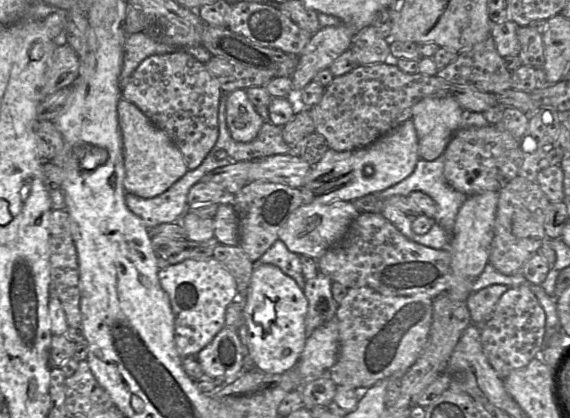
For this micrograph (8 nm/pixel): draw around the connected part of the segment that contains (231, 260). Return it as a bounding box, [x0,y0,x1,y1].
[212,243,255,298]

